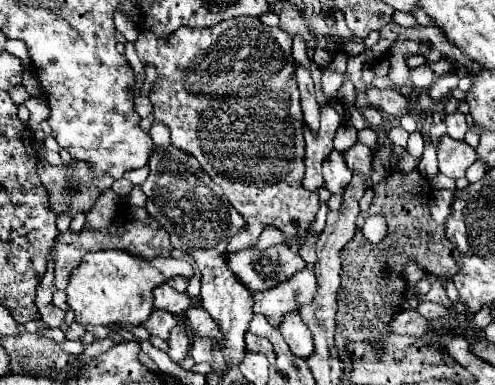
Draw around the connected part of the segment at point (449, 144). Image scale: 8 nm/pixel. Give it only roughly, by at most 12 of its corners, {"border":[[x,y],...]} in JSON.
{"border":[[441,137],[439,171],[451,179],[465,177],[477,159],[465,141]]}

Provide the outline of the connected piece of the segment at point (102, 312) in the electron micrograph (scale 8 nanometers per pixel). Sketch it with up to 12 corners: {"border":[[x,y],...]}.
{"border":[[85,253],[67,305],[79,325],[141,325],[153,289],[191,265]]}

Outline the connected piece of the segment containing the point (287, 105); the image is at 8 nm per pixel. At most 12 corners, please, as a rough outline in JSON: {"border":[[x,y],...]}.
{"border":[[237,17],[141,31],[155,121],[247,223],[303,239],[291,43]]}

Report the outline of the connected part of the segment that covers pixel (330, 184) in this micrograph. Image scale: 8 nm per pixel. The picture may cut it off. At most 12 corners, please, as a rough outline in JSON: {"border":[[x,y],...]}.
{"border":[[333,151],[323,163],[325,187],[343,193],[351,181],[343,153]]}

